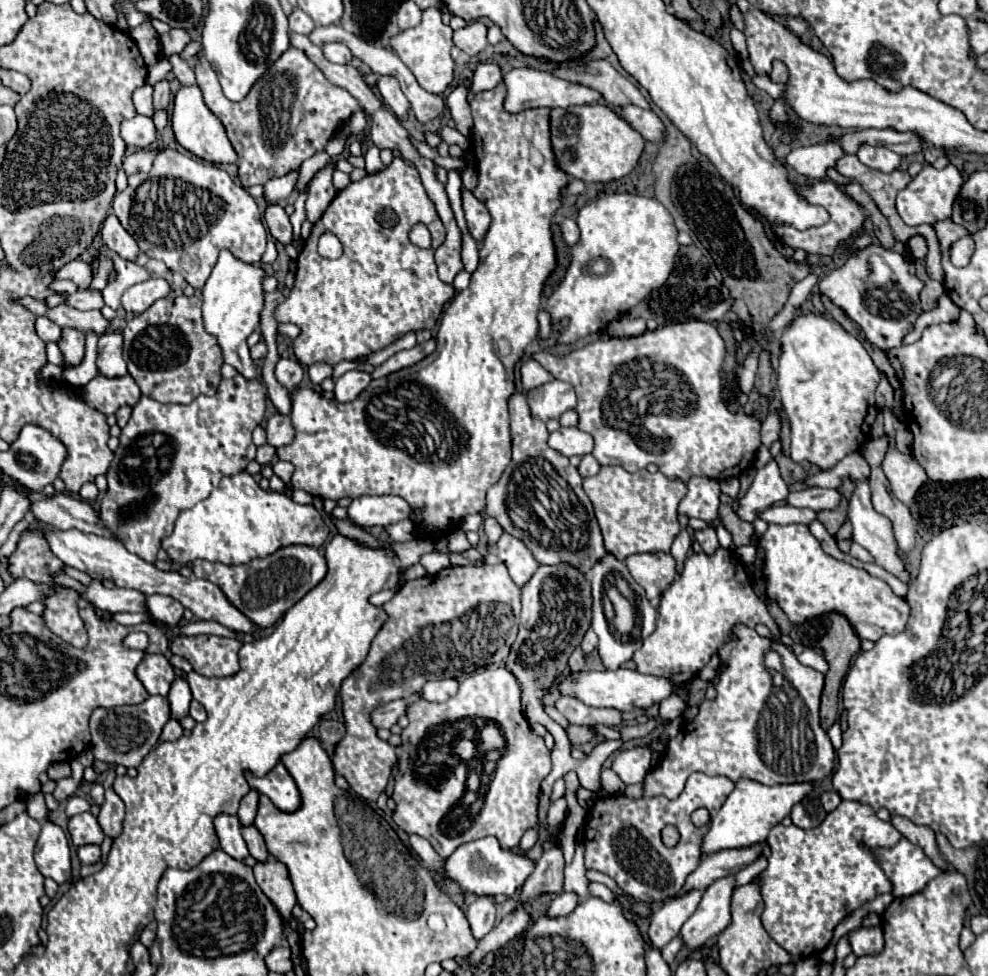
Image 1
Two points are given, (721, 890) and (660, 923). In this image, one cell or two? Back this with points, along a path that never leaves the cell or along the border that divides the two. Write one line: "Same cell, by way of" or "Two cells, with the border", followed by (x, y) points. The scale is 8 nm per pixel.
Two cells, with the border (680, 935), (683, 924), (695, 913), (705, 893), (705, 889)

